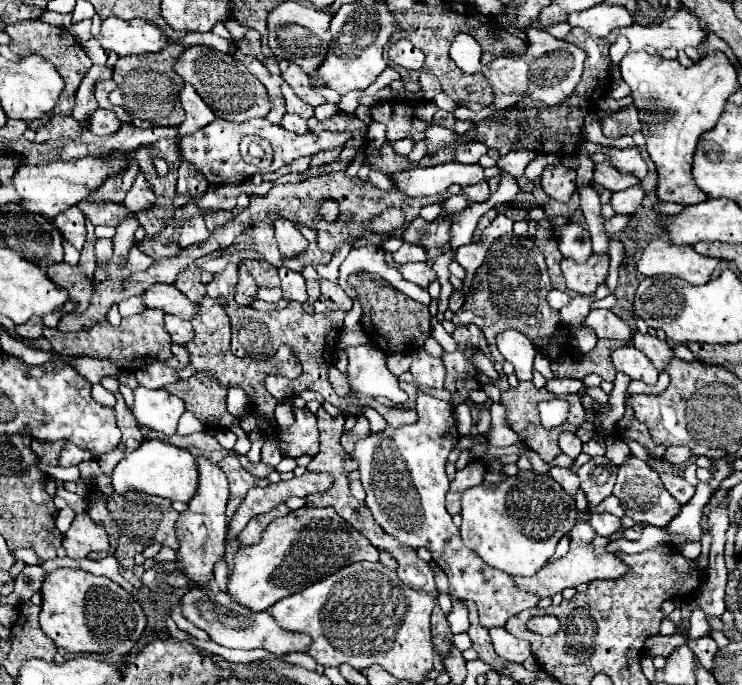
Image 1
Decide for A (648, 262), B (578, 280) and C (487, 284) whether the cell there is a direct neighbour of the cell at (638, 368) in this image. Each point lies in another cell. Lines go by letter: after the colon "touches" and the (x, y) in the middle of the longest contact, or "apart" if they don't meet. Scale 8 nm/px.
A: apart
B: apart
C: touches (611, 358)

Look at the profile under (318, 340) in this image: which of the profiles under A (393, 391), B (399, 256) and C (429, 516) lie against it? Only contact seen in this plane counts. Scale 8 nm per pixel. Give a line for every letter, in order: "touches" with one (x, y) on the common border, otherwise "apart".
A: touches (368, 396)
B: apart
C: touches (407, 424)

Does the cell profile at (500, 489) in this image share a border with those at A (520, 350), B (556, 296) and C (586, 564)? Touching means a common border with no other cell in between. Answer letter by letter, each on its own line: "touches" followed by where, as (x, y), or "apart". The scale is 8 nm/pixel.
A: apart
B: apart
C: touches (533, 574)

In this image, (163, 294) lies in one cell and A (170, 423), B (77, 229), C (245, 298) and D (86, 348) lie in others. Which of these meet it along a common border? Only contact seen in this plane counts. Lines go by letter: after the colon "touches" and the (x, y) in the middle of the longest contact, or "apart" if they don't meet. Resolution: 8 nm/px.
A: apart
B: apart
C: apart
D: touches (156, 308)

